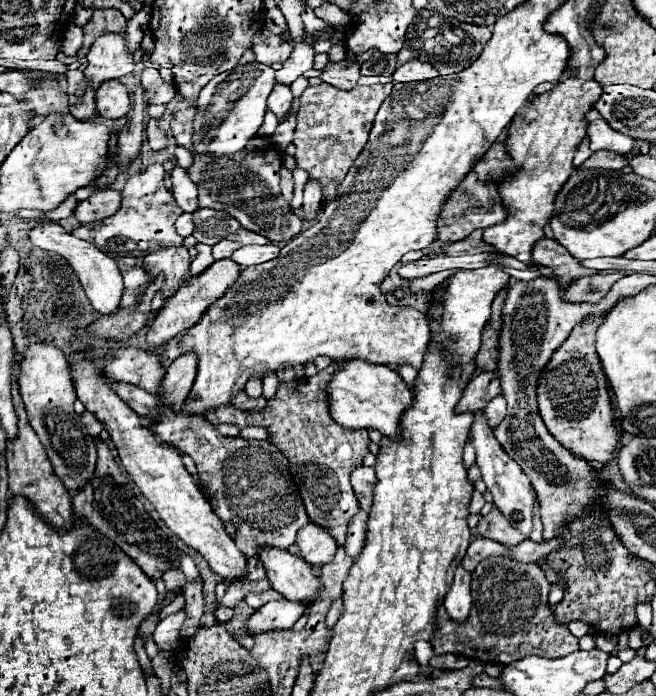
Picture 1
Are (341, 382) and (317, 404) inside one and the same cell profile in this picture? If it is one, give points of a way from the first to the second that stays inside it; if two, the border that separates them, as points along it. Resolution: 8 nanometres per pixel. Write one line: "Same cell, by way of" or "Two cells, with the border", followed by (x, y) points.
Two cells, with the border (339, 363), (338, 368), (332, 374), (332, 379), (326, 386), (326, 398), (328, 399), (330, 416), (340, 426), (351, 429), (368, 429), (369, 431)

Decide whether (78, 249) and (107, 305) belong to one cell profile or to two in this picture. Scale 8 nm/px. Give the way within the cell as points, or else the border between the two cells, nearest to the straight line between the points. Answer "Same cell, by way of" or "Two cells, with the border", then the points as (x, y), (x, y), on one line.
Same cell, by way of (92, 277)

